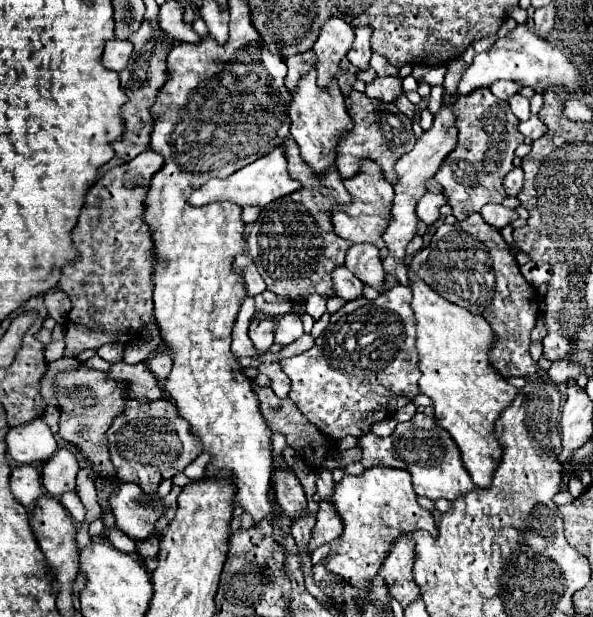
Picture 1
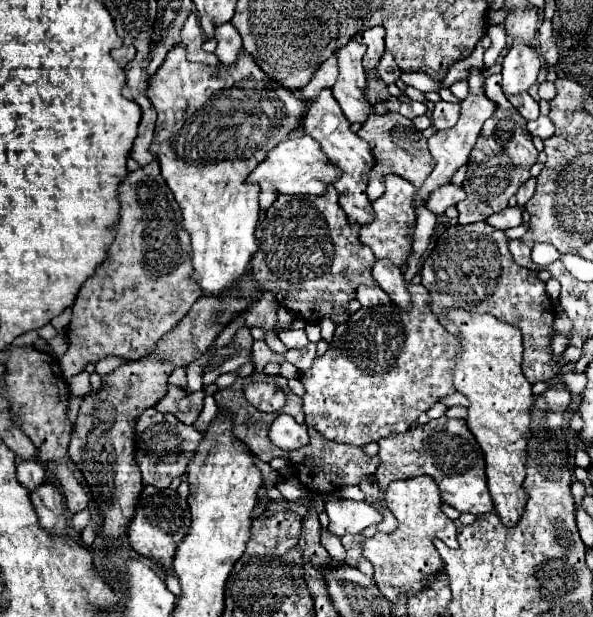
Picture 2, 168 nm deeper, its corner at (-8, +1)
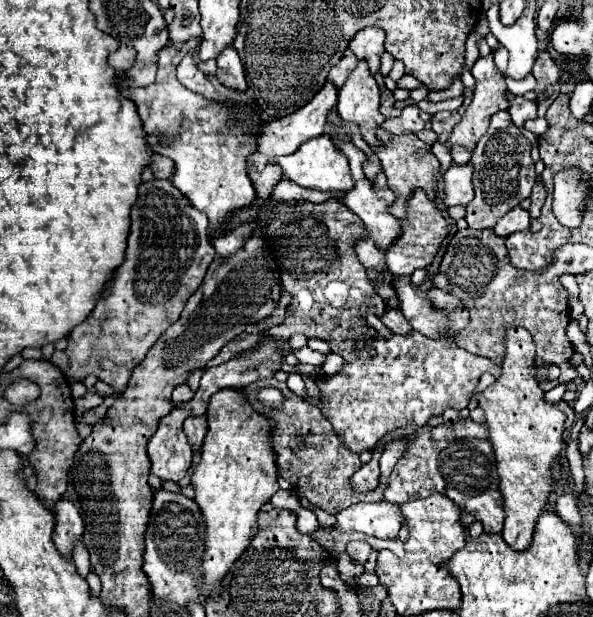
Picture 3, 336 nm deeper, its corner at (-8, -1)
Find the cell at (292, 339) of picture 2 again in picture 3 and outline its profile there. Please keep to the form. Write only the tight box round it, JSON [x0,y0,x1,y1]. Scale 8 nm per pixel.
[293,346,325,366]

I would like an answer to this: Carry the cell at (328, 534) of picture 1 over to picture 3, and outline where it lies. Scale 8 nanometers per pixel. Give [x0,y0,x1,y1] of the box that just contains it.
[335,502,405,540]

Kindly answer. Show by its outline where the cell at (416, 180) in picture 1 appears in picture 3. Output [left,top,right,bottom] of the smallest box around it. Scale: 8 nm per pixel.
[447,54,511,150]

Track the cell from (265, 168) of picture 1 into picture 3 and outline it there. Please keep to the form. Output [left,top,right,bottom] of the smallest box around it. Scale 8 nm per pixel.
[275,134,353,192]

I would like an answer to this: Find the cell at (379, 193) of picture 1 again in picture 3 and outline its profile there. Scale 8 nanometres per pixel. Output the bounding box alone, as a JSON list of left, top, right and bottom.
[387,190,451,276]

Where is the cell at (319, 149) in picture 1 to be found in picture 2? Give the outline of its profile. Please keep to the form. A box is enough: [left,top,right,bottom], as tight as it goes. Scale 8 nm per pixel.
[303,88,375,224]

